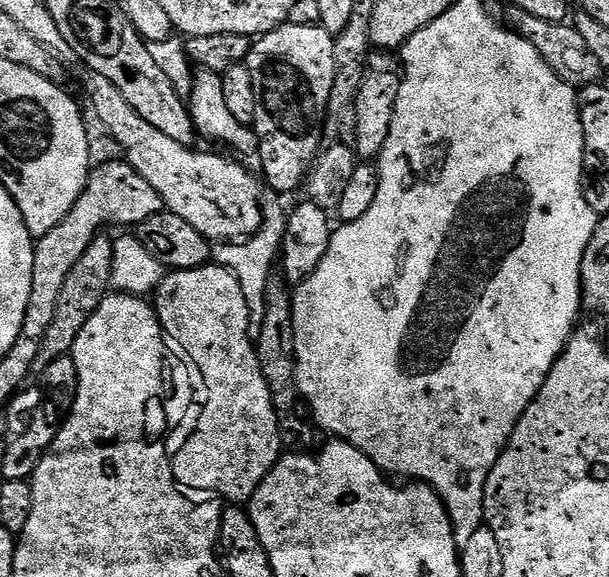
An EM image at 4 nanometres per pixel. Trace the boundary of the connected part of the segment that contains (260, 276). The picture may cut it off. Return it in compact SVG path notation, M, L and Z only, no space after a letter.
M267 198L262 204L262 226L255 233L245 238L241 243L218 243L213 246L212 257L224 269L229 269L231 275L240 283L240 291L244 291L244 303L248 303L248 319L251 330L258 330L264 323L264 289L268 279L273 274L273 263L277 262L283 236L286 233L286 209L282 207L279 198Z

